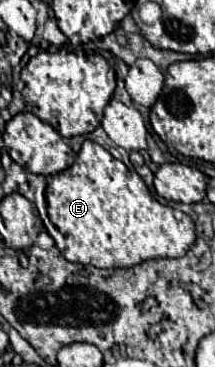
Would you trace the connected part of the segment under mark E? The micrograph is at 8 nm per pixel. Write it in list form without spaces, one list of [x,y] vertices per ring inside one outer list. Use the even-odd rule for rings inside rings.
[[[86,139],[76,161],[52,177],[46,187],[48,217],[66,237],[64,257],[102,269],[132,267],[162,257],[184,257],[196,243],[192,217],[160,205],[144,179],[114,159],[96,141]]]

